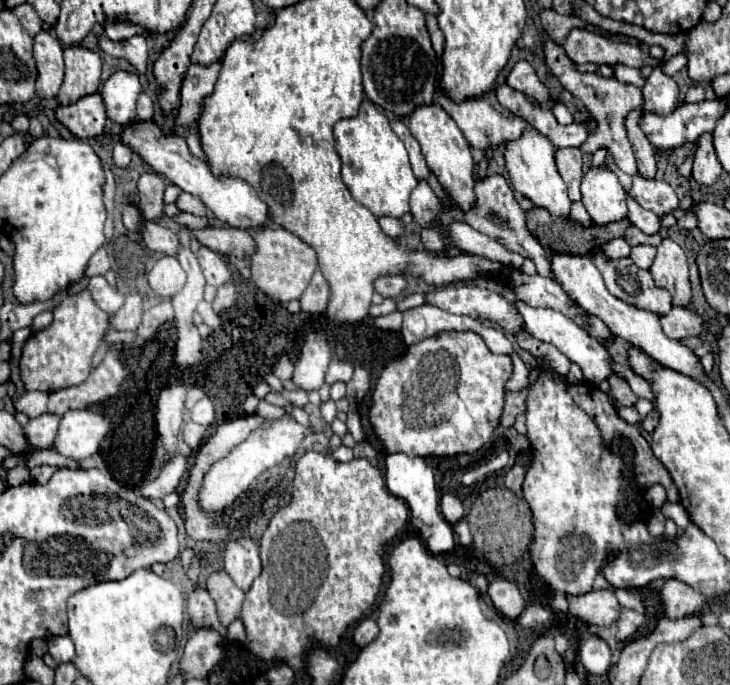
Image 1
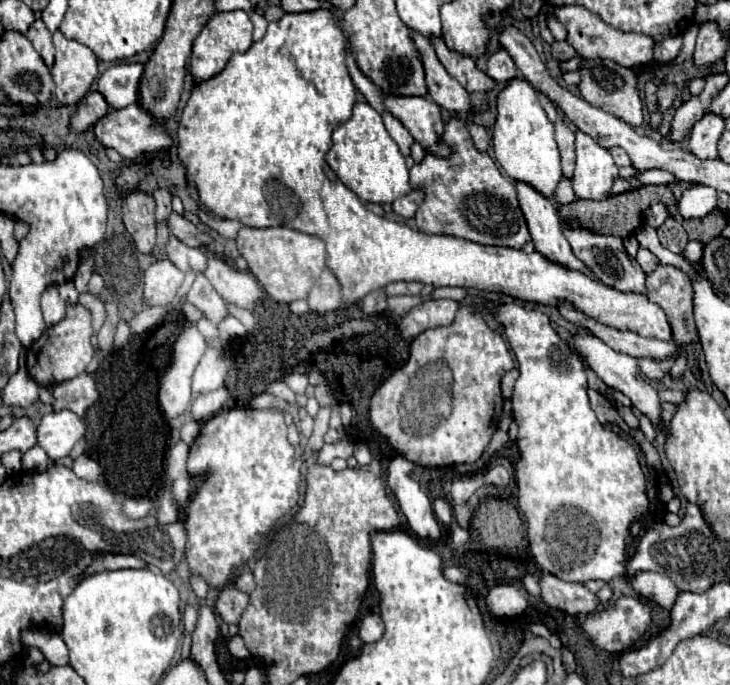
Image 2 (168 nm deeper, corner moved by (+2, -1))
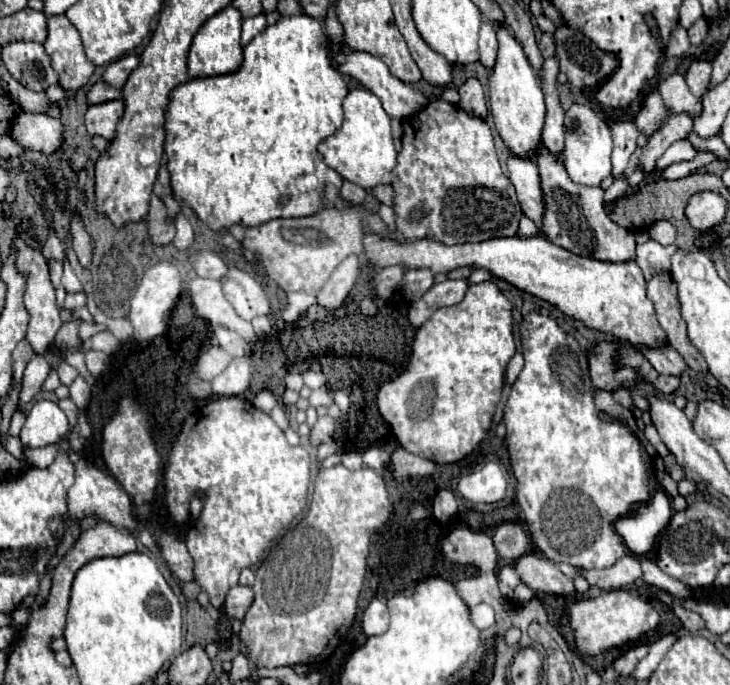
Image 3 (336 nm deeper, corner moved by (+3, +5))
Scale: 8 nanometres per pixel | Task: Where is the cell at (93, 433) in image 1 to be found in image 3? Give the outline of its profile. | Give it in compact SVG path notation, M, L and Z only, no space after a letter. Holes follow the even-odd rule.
M38 400L20 432L20 440L30 448L58 444L62 436L70 430L66 414L58 408L58 404L50 400Z

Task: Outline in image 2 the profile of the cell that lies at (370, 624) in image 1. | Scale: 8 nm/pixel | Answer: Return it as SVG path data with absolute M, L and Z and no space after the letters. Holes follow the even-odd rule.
M367 614L363 620L361 620L361 628L359 628L359 636L361 640L367 644L367 642L377 642L381 640L385 632L385 626L383 626L383 620L379 614Z

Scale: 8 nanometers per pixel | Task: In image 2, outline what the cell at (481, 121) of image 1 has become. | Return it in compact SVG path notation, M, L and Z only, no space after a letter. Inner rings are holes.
M411 32L411 40L413 40L417 52L421 52L421 60L425 64L427 90L429 90L431 100L449 112L469 114L471 100L469 100L467 90L453 76L449 76L449 72L443 68L443 64L439 62L439 58L435 54L433 44L417 32Z

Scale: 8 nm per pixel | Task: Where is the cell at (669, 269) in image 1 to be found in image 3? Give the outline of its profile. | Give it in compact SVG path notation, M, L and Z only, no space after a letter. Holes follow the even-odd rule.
M654 274L648 282L648 298L654 302L658 322L664 328L668 342L672 342L676 350L680 350L684 362L692 370L706 370L706 362L700 350L688 338L686 322L680 314L678 286L672 280L672 274Z

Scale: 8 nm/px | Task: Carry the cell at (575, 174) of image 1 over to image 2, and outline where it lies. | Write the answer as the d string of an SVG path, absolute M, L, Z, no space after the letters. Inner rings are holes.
M539 92L539 102L543 106L543 110L547 112L547 118L551 120L553 128L555 128L555 140L559 144L561 150L561 166L563 166L563 174L567 178L573 176L573 168L575 168L575 130L559 116L557 106Z

